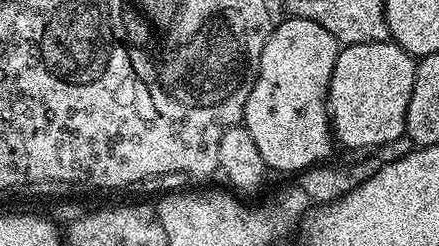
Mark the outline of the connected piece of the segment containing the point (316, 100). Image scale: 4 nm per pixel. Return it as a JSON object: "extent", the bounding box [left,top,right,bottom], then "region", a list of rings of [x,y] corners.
{"extent":[244,16,339,174],"region":[[[287,16],[273,26],[270,38],[264,43],[264,51],[260,55],[258,78],[254,81],[252,91],[248,95],[246,116],[244,124],[246,130],[256,142],[256,148],[264,159],[267,170],[279,169],[282,173],[301,174],[302,170],[309,169],[327,160],[326,157],[333,149],[336,142],[330,127],[330,111],[328,98],[330,96],[330,80],[332,69],[336,67],[339,44],[320,23],[312,23],[312,19],[300,19]]]}

